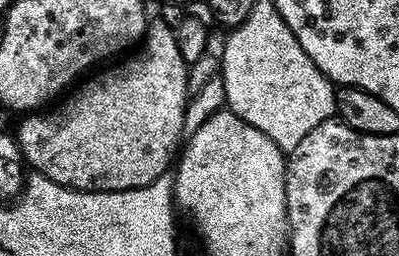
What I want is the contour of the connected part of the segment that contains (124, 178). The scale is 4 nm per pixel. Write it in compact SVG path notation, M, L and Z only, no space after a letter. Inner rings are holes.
M152 20L147 26L147 36L138 48L115 63L120 65L112 64L107 67L112 69L104 68L99 71L104 73L96 72L91 75L96 77L88 76L74 92L67 95L72 97L64 96L54 107L26 114L20 120L23 122L17 132L24 162L34 172L45 175L45 179L53 179L53 183L66 189L84 189L90 193L140 189L164 176L172 168L185 137L183 124L189 100L189 64L182 58L175 35L176 30L170 29L163 20Z

